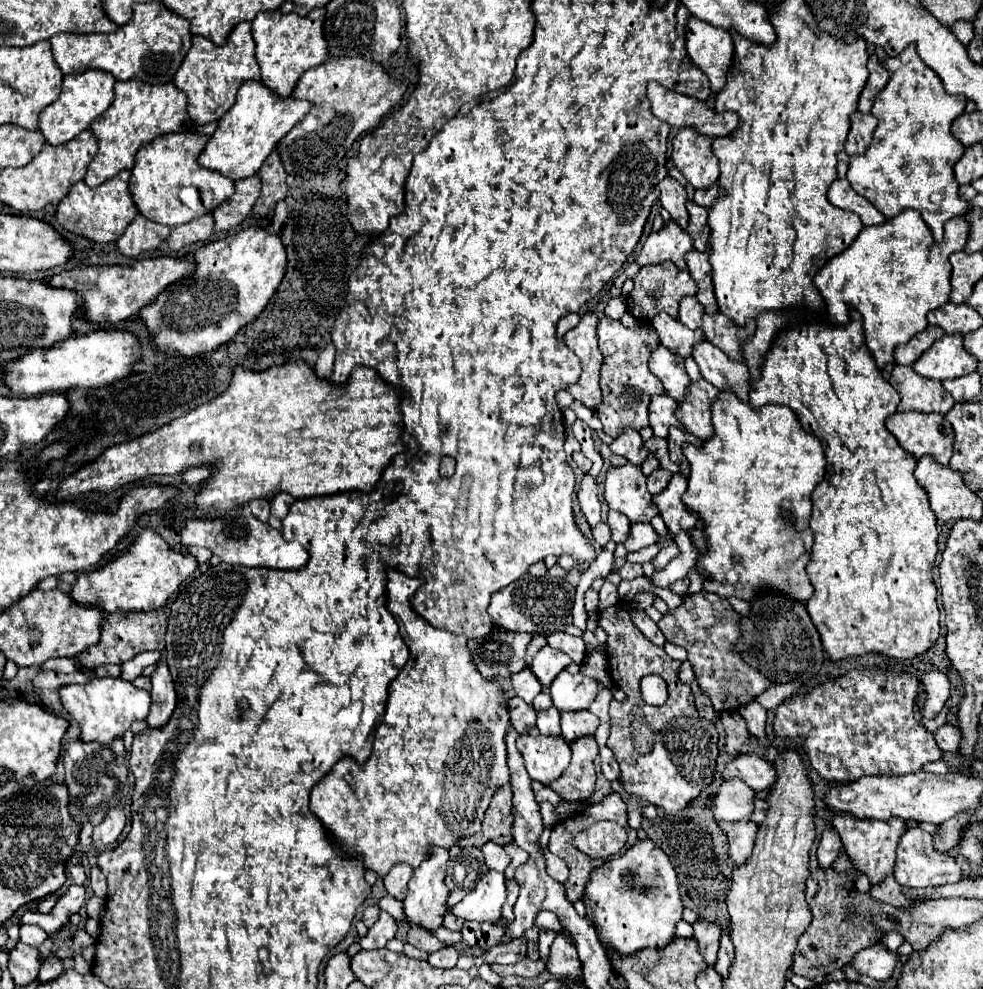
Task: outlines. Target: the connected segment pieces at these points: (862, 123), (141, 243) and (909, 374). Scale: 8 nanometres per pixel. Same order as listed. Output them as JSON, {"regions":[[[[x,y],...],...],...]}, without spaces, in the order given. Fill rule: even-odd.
{"regions":[[[[855,112],[851,116],[851,132],[845,142],[845,150],[839,152],[839,160],[849,164],[851,156],[863,156],[863,152],[867,152],[867,148],[871,146],[875,128],[877,128],[877,118],[873,114]]],[[[139,214],[127,226],[123,236],[117,240],[117,248],[125,256],[139,256],[143,252],[157,250],[159,244],[169,236],[169,232],[171,232],[171,228],[167,228],[165,224],[151,222]]],[[[897,364],[891,372],[889,382],[901,394],[899,412],[939,412],[947,414],[955,400],[945,392],[943,384],[937,380],[929,380],[913,372],[911,366]]]]}

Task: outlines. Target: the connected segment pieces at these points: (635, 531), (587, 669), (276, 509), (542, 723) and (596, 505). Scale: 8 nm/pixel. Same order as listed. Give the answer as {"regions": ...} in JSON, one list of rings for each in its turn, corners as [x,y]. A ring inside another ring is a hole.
{"regions":[[[[631,524],[631,534],[625,540],[627,552],[639,552],[657,542],[657,534],[651,524]]],[[[589,630],[583,634],[583,640],[587,646],[587,656],[581,664],[581,674],[597,680],[601,686],[613,688],[613,680],[611,680],[609,668],[607,668],[607,654],[599,652],[599,640]]],[[[285,492],[277,494],[277,496],[273,498],[273,502],[271,502],[271,516],[275,516],[275,518],[283,520],[283,518],[287,516],[287,512],[289,512],[291,504],[293,504],[293,498],[289,498]]],[[[549,708],[549,710],[541,710],[537,714],[537,728],[541,734],[547,734],[547,736],[559,736],[561,734],[561,728],[559,728],[559,712],[557,708]]],[[[585,474],[583,480],[581,480],[577,498],[579,498],[581,510],[587,518],[587,522],[591,524],[591,528],[595,524],[599,524],[599,520],[601,520],[601,502],[599,502],[599,496],[597,496],[597,478],[593,478],[591,474]]]]}

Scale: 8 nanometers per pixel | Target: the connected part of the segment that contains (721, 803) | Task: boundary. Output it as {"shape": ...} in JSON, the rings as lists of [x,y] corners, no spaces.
{"shape":[[[741,780],[723,782],[715,798],[715,812],[719,822],[749,820],[755,810],[755,790]]]}

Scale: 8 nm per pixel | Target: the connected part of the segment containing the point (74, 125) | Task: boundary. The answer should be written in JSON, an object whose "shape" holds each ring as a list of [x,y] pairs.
{"shape":[[[89,70],[83,74],[65,76],[59,98],[53,104],[49,104],[39,116],[39,130],[43,132],[45,140],[49,144],[65,144],[73,140],[81,130],[89,128],[91,122],[97,120],[97,116],[101,116],[101,112],[105,112],[113,102],[115,98],[113,86],[115,86],[115,78],[109,76],[109,72],[101,72],[101,70]]]}

